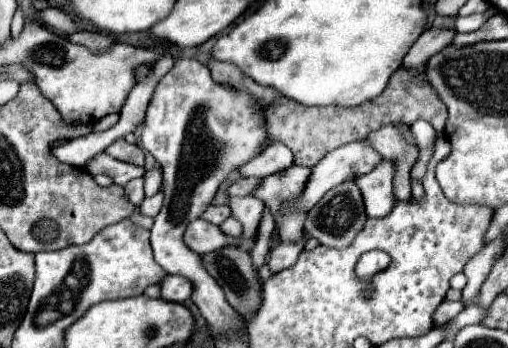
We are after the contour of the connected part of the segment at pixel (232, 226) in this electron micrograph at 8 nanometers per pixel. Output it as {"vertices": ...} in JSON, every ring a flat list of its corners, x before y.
{"vertices":[[228,217,220,227,222,227,226,233,230,233,230,235,234,235,234,237,238,237,238,239,244,237,244,235,242,235,242,225,240,225,238,219,234,219,234,217]]}

